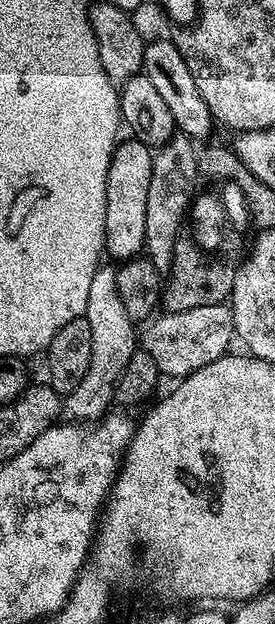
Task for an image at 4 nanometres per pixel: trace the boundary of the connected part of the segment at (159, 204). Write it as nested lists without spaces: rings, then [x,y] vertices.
[[[177,135],[171,137],[161,149],[155,150],[152,158],[150,192],[146,195],[146,239],[144,248],[148,260],[161,271],[171,270],[175,259],[176,245],[182,241],[180,228],[185,228],[186,218],[192,208],[193,198],[198,193],[198,149],[193,138]]]

